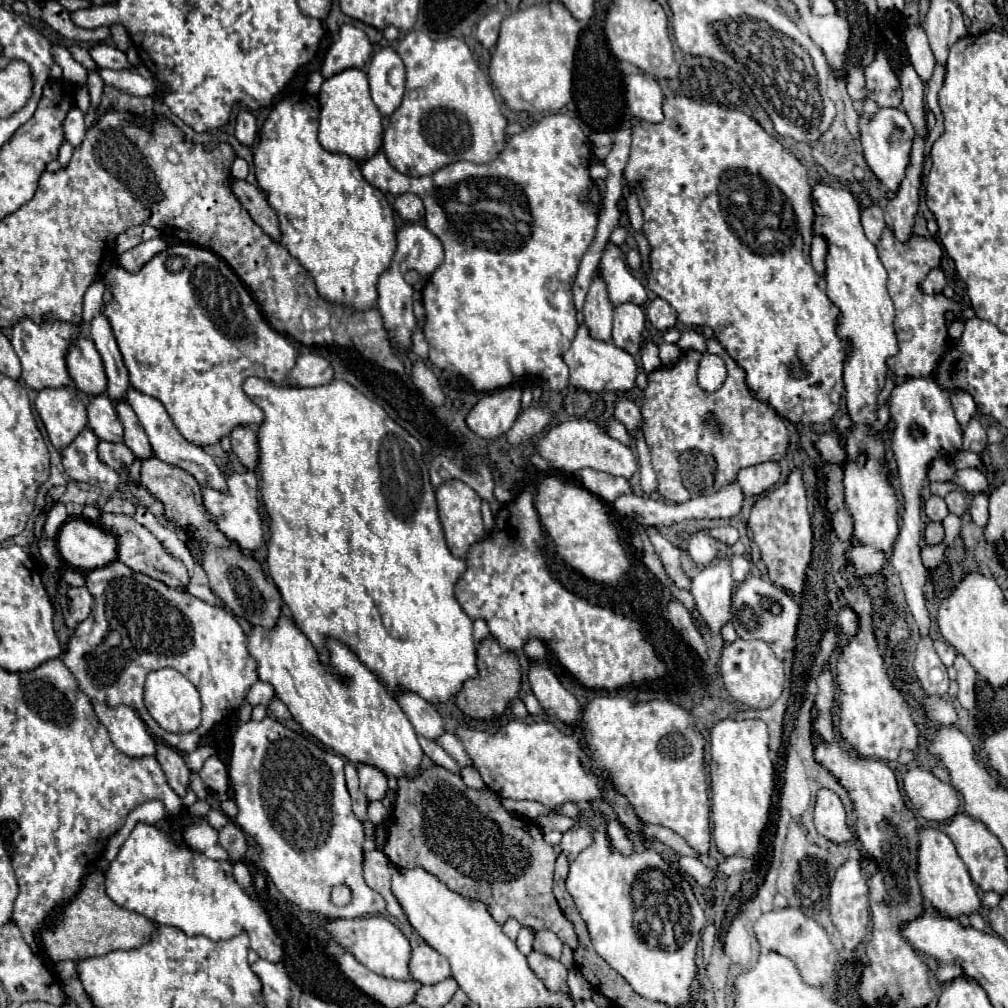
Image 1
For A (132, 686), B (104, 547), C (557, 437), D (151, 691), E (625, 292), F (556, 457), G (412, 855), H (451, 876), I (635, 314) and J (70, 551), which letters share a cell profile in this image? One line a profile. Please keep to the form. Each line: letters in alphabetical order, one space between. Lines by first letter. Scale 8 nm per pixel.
A
B J
C F
D
E
G H
I

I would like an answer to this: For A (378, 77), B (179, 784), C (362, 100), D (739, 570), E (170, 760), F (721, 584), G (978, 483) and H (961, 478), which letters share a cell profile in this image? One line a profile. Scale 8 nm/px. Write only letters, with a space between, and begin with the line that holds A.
A
B E
C
D
F
G H

